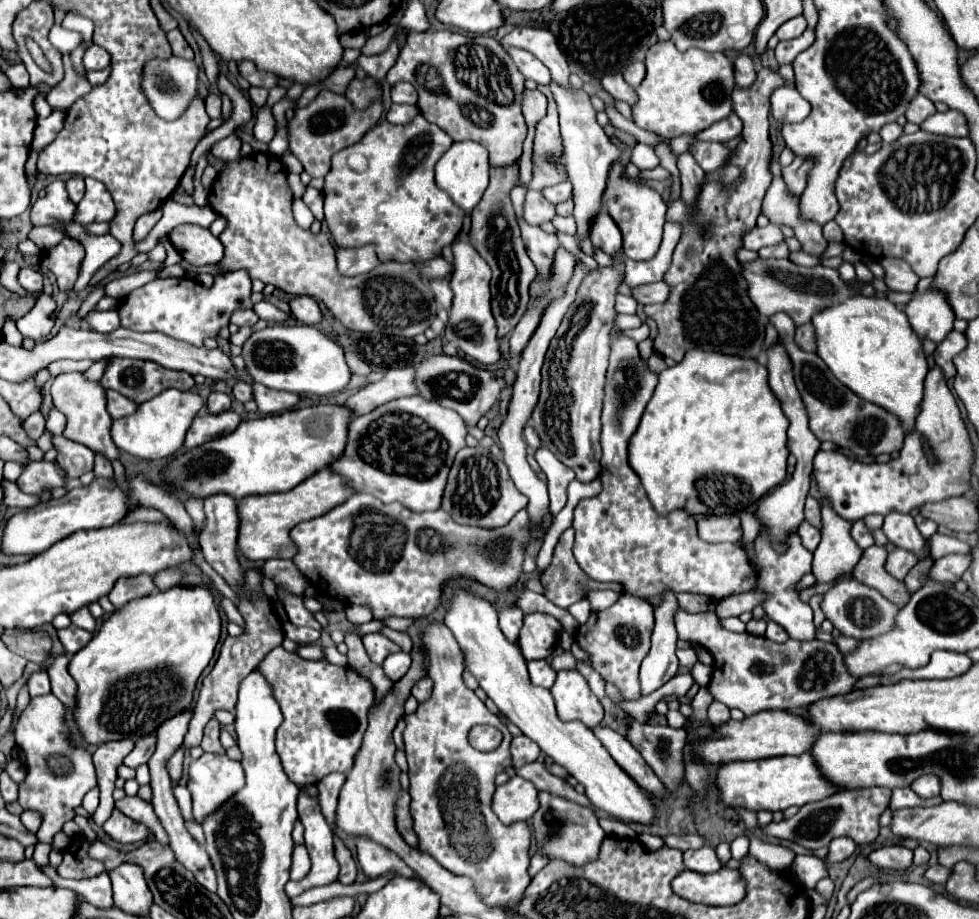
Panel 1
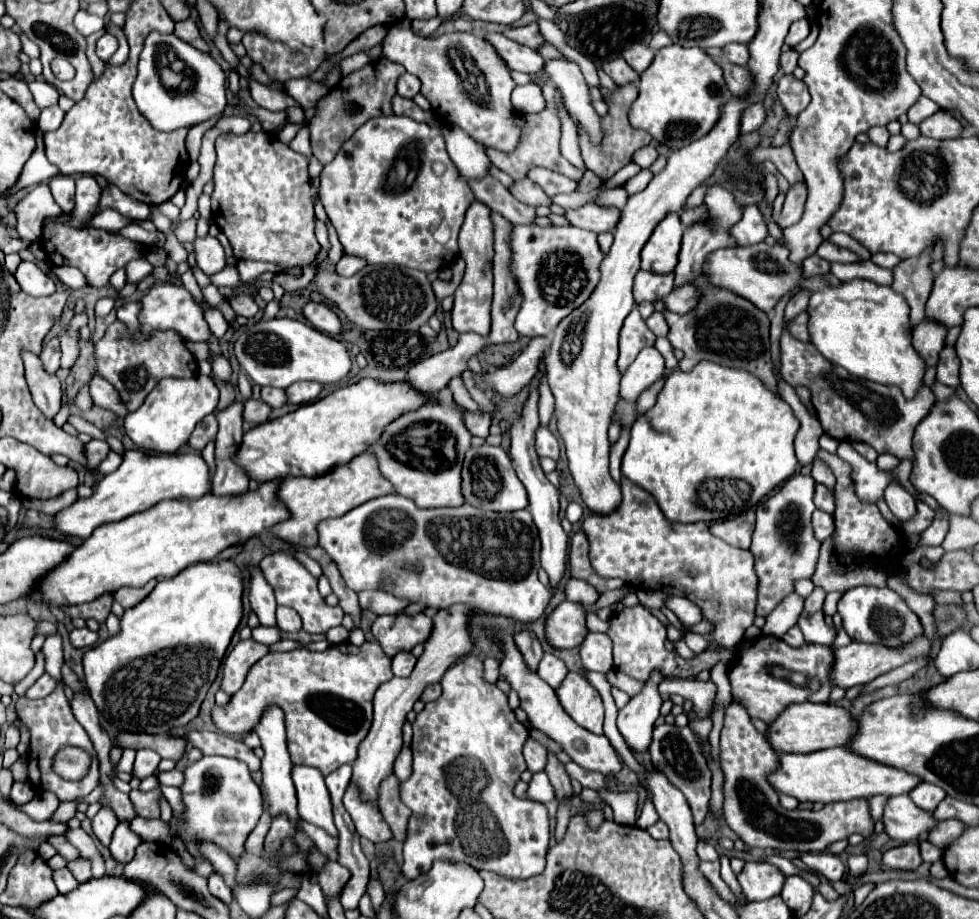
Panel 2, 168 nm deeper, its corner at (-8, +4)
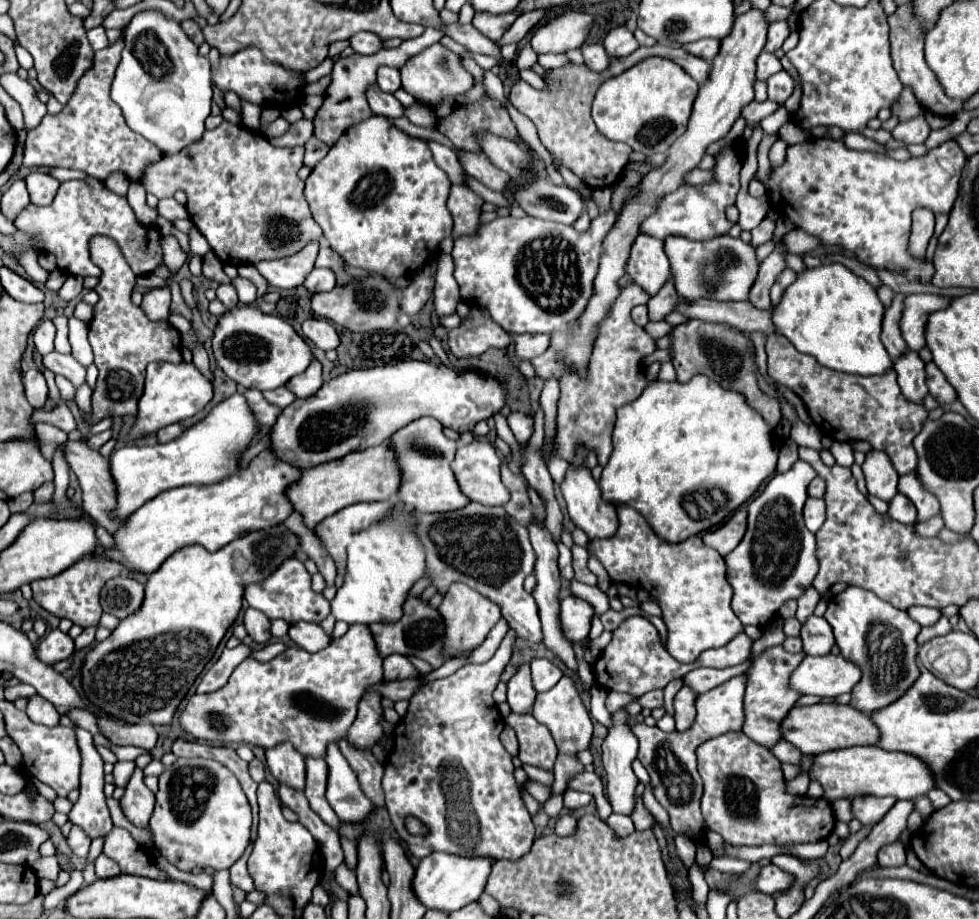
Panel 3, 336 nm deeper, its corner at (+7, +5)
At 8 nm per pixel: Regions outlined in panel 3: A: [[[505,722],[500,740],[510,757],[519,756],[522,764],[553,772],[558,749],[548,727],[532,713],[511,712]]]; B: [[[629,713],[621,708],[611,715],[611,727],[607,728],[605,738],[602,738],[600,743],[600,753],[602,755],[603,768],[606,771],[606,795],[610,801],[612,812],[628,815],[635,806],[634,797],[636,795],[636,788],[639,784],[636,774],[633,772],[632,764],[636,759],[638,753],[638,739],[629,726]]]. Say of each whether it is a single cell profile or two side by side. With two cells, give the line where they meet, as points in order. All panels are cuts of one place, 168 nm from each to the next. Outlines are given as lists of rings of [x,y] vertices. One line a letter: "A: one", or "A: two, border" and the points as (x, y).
A: two, border (506, 726), (515, 734), (518, 743), (518, 755)
B: one

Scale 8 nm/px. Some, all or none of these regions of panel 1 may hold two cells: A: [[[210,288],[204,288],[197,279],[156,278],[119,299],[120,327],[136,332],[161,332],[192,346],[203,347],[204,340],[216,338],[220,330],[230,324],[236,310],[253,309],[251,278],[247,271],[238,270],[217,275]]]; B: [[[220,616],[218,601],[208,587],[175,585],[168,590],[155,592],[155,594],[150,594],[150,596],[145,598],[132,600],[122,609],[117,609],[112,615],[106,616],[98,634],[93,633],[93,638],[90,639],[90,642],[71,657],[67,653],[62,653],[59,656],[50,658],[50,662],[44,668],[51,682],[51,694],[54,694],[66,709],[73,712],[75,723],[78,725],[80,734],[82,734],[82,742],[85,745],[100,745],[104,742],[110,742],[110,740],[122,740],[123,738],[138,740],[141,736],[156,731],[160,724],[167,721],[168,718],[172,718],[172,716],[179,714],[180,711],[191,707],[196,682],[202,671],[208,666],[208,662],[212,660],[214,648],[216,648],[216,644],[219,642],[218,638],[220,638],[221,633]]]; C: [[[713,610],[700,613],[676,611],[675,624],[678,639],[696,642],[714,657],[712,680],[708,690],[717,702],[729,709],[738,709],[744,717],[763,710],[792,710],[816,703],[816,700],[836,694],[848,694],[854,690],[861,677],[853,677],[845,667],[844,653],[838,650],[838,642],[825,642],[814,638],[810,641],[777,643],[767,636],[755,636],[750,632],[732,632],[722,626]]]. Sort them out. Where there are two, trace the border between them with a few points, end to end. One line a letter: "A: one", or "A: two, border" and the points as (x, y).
A: one
B: two, border (70, 657), (67, 669), (76, 687), (72, 711)
C: one

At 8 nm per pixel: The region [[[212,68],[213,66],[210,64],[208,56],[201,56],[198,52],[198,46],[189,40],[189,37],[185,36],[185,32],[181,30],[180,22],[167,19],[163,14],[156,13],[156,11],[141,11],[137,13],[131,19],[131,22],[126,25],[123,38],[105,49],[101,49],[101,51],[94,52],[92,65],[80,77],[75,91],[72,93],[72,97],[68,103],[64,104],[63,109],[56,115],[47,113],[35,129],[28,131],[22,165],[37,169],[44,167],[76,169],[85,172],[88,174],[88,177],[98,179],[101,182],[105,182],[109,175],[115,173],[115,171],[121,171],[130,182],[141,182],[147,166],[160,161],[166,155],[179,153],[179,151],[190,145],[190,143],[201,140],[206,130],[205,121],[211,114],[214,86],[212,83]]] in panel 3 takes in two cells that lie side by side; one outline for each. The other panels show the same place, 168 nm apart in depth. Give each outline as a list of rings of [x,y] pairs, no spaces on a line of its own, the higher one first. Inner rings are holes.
[[[141,11],[126,25],[123,34],[125,46],[110,85],[110,97],[119,105],[127,126],[151,141],[163,155],[179,153],[190,143],[200,141],[205,121],[211,114],[213,99],[212,64],[208,56],[201,56],[198,46],[185,36],[180,22],[167,19],[156,11]]]
[[[121,38],[94,52],[92,65],[80,77],[69,102],[56,115],[47,113],[35,129],[28,131],[24,167],[76,169],[101,182],[115,171],[121,171],[130,182],[141,182],[145,168],[164,157],[156,145],[127,126],[121,108],[110,97],[110,85],[124,46],[124,38]]]

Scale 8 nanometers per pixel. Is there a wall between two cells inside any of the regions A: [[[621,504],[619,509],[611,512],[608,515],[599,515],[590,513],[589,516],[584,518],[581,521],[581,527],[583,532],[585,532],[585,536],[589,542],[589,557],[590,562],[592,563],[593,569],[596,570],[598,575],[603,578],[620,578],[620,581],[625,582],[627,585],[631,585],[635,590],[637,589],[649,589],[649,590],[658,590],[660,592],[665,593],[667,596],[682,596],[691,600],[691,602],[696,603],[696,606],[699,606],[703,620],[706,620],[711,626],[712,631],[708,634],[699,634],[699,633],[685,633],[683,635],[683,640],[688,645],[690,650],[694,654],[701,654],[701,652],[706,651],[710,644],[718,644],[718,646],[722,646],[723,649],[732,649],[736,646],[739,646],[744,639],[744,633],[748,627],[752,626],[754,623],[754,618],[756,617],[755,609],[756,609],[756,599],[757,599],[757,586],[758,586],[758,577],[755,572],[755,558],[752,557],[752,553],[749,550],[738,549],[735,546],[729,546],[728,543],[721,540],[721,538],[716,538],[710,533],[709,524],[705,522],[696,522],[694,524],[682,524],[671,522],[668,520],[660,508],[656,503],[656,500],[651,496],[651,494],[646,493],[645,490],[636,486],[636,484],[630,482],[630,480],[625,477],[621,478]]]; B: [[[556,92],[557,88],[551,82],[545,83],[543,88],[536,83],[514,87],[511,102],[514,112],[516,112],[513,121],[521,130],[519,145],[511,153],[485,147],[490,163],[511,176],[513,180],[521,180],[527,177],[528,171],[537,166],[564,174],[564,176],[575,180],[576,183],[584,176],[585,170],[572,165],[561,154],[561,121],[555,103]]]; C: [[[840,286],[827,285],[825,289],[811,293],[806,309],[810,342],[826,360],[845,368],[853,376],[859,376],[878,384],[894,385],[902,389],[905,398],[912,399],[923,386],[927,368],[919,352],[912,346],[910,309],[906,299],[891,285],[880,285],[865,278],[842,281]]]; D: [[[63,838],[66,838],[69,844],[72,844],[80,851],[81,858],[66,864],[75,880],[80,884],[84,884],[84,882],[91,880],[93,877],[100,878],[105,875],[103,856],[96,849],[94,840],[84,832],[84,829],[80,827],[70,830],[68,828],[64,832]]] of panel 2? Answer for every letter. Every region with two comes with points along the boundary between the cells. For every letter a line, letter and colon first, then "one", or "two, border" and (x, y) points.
A: one
B: two, border (542, 88), (545, 103), (542, 109), (537, 112), (519, 112), (516, 114)
C: one
D: two, border (81, 857), (85, 857), (89, 861), (93, 876)

